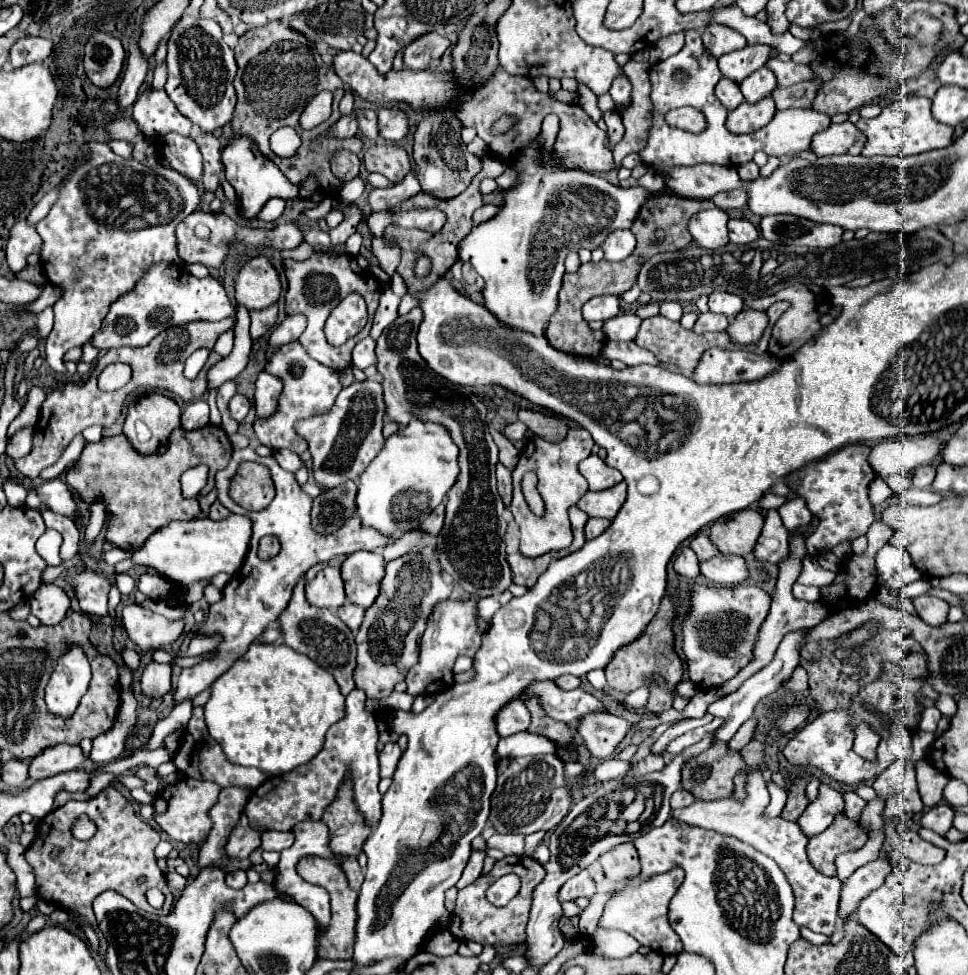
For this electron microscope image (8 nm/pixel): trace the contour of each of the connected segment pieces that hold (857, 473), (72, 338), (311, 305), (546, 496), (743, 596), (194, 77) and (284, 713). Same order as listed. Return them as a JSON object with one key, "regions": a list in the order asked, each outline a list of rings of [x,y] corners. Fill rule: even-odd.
{"regions":[[[[853,444],[817,464],[805,466],[807,470],[799,472],[797,486],[795,476],[787,476],[791,488],[807,500],[807,507],[819,520],[817,529],[806,540],[808,554],[826,553],[843,540],[855,540],[875,522],[873,504],[869,502],[869,484],[875,478],[875,472],[869,468],[867,456],[869,448],[865,448],[865,444]]],[[[101,142],[83,144],[81,152],[91,154],[89,162],[79,166],[77,172],[65,182],[51,212],[37,224],[37,232],[43,238],[41,264],[45,276],[51,284],[65,288],[61,300],[57,300],[53,306],[55,326],[45,342],[45,360],[49,368],[59,376],[67,374],[63,354],[69,348],[83,346],[101,328],[101,320],[105,318],[113,300],[129,292],[149,264],[161,260],[169,264],[181,262],[175,248],[175,228],[185,216],[189,216],[189,212],[195,212],[203,200],[203,190],[199,190],[195,182],[191,182],[181,172],[175,172],[173,168],[151,168],[137,160],[125,160],[113,154],[109,144]]],[[[313,254],[309,260],[305,262],[295,262],[295,260],[285,260],[285,274],[289,280],[289,290],[285,294],[285,310],[287,314],[305,314],[307,316],[307,328],[301,334],[299,342],[305,346],[305,350],[309,352],[309,356],[313,356],[315,360],[319,360],[321,364],[333,368],[335,372],[343,372],[347,366],[351,366],[351,350],[353,346],[360,340],[367,337],[371,330],[371,322],[373,322],[373,314],[379,306],[379,296],[381,296],[381,284],[373,278],[371,272],[365,272],[359,268],[359,264],[355,262],[355,258],[349,256],[335,256],[329,258],[325,254]],[[337,290],[357,290],[361,292],[361,296],[367,302],[367,310],[369,310],[369,322],[363,330],[356,336],[353,336],[349,342],[345,342],[339,348],[333,348],[327,344],[325,336],[323,336],[323,324],[327,320],[327,314],[331,312],[331,308],[337,306]]],[[[571,428],[561,442],[547,442],[547,440],[535,436],[523,448],[525,450],[521,450],[517,468],[513,470],[511,512],[513,512],[513,518],[515,518],[517,526],[519,526],[519,552],[523,556],[537,558],[537,556],[543,556],[543,554],[547,554],[551,550],[563,550],[573,540],[567,510],[571,506],[575,506],[577,500],[587,492],[587,480],[579,474],[577,464],[579,464],[579,460],[583,460],[583,458],[587,458],[591,454],[593,438],[583,428]],[[531,470],[539,478],[537,490],[539,490],[543,502],[545,502],[543,516],[533,514],[529,504],[525,502],[523,494],[521,494],[521,476],[525,472],[531,472]]],[[[691,584],[689,586],[689,602],[691,610],[687,618],[683,620],[683,658],[687,662],[689,680],[695,682],[703,690],[713,690],[723,686],[727,680],[731,680],[743,666],[747,666],[753,660],[753,650],[757,644],[759,630],[767,618],[771,598],[769,594],[759,586],[703,586],[703,584]]],[[[183,16],[175,24],[167,40],[167,70],[169,78],[165,92],[173,100],[177,110],[195,126],[205,132],[215,132],[231,120],[237,102],[233,88],[237,64],[233,50],[223,40],[223,32],[217,22],[201,16]]],[[[253,642],[249,650],[211,686],[211,698],[205,704],[205,724],[227,760],[241,766],[253,766],[267,774],[285,774],[309,762],[325,742],[325,732],[345,716],[345,698],[337,682],[319,664],[293,652],[285,644]]]]}

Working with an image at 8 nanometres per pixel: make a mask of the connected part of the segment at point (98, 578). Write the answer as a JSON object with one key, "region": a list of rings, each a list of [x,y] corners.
{"region":[[[85,570],[75,574],[69,584],[75,586],[75,594],[81,600],[81,612],[87,616],[103,618],[107,616],[107,594],[109,594],[109,580],[101,574]]]}

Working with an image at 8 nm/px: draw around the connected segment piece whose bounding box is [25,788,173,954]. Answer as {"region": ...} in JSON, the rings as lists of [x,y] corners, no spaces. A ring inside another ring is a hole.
{"region":[[[107,788],[89,802],[75,802],[69,800],[65,806],[49,812],[49,816],[41,818],[37,824],[37,834],[33,844],[27,848],[25,858],[35,870],[35,880],[37,880],[37,896],[51,902],[59,904],[67,910],[75,910],[81,916],[85,916],[93,928],[97,930],[99,940],[101,940],[101,954],[105,954],[108,942],[101,936],[91,902],[105,890],[115,890],[121,896],[129,898],[137,908],[146,912],[167,914],[173,904],[173,896],[169,892],[167,880],[163,872],[157,866],[157,860],[153,856],[155,846],[159,844],[159,832],[151,828],[147,822],[143,822],[135,810],[133,804],[115,788]],[[87,814],[95,824],[97,824],[97,834],[89,842],[73,842],[71,838],[71,826],[77,816]],[[53,848],[61,848],[59,858],[49,858],[49,852]],[[147,888],[159,888],[165,894],[165,904],[161,910],[151,908],[145,902],[145,890]]]}

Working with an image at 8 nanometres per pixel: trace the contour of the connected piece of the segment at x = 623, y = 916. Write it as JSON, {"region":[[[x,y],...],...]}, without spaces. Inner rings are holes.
{"region":[[[675,868],[665,874],[655,874],[637,886],[629,884],[627,880],[619,882],[615,886],[611,898],[605,904],[603,916],[599,918],[599,928],[623,930],[629,936],[633,936],[641,946],[647,946],[663,956],[667,956],[667,954],[677,956],[679,952],[683,952],[683,944],[667,920],[667,906],[669,906],[669,900],[673,898],[673,894],[677,892],[681,880],[683,880],[683,872],[679,868]]]}

